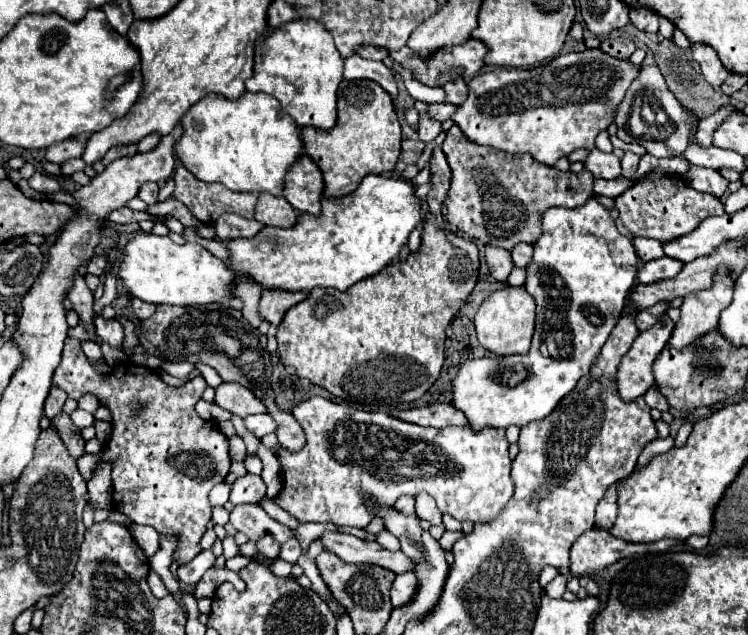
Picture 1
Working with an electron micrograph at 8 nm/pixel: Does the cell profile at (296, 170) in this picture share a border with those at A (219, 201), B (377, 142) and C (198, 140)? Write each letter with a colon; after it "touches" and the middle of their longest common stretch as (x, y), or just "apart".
A: apart
B: touches (319, 169)
C: touches (283, 185)

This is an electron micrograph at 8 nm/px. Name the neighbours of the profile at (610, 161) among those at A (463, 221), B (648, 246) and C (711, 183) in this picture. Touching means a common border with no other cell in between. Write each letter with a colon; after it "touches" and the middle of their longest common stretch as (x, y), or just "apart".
A: touches (590, 173)
B: apart
C: apart

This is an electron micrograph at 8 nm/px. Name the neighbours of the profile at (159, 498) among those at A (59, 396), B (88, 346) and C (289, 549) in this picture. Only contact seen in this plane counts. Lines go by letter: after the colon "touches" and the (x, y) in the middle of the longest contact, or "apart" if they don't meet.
A: touches (61, 389)
B: touches (84, 354)
C: apart

